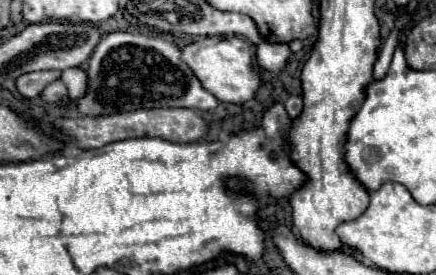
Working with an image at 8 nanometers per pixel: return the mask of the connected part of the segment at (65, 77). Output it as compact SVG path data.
M67 69L63 71L61 75L61 81L67 85L69 89L69 97L71 99L79 99L83 93L85 93L85 81L87 81L87 75L83 69Z

